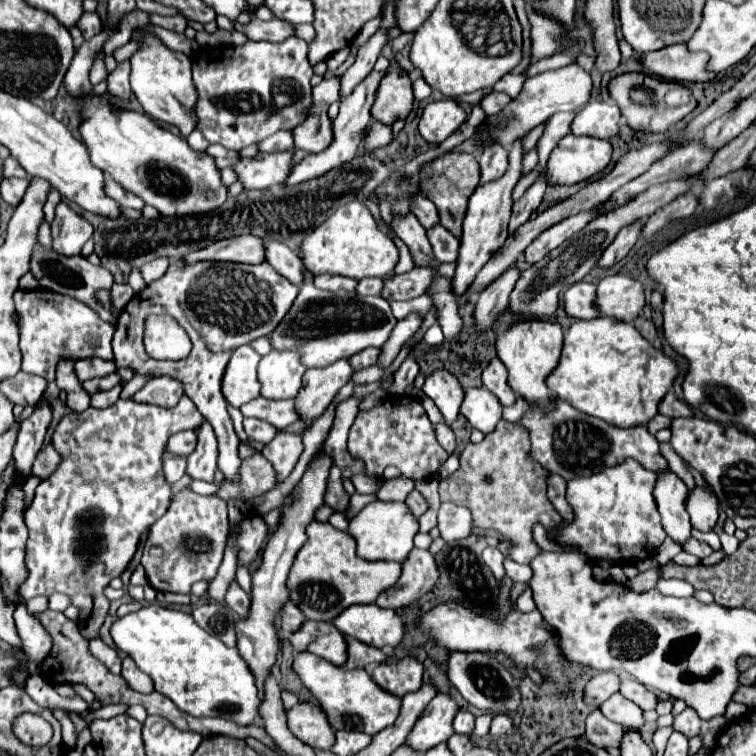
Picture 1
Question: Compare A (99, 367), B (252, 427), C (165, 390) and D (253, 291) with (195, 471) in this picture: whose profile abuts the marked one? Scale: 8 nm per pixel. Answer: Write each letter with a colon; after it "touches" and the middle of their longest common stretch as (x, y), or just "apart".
A: apart
B: apart
C: apart
D: touches (216, 440)

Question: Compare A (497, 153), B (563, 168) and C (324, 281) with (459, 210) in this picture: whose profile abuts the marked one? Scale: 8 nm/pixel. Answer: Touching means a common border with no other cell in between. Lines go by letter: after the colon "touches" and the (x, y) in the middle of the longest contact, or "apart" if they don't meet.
A: touches (479, 171)
B: apart
C: apart

